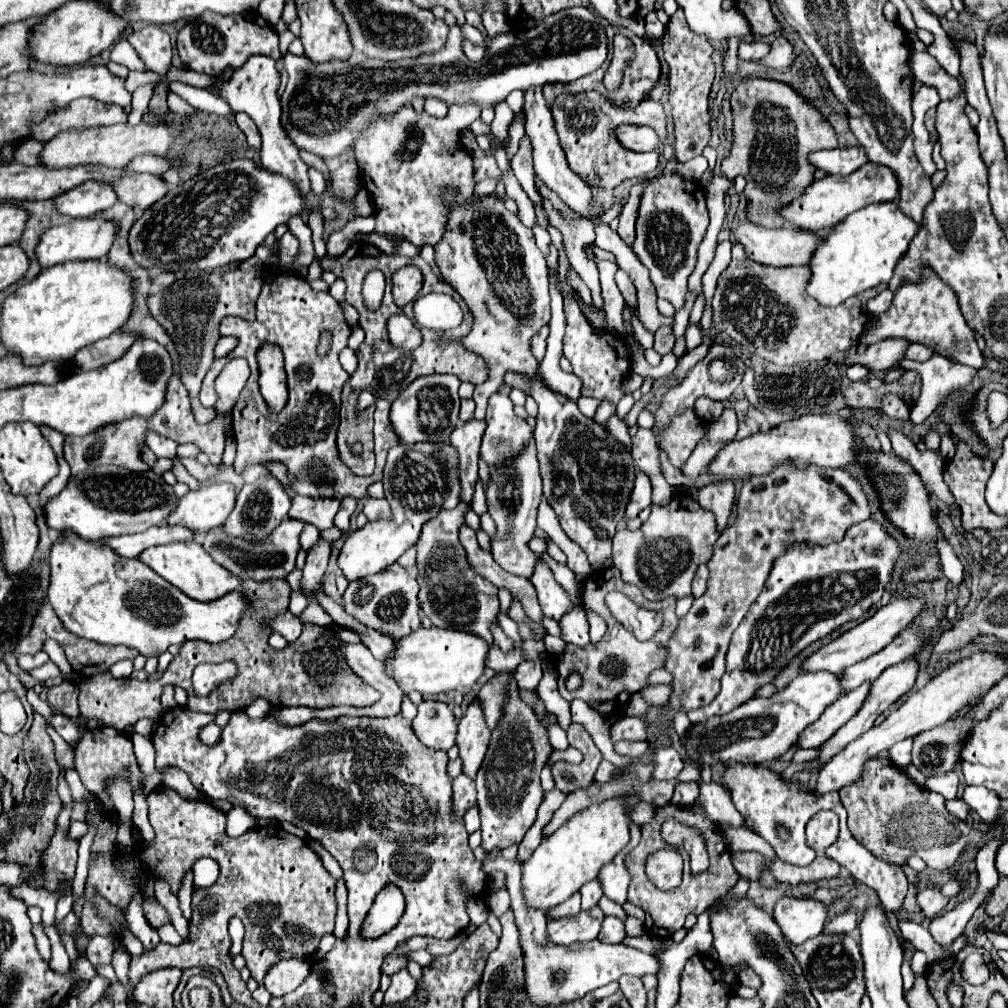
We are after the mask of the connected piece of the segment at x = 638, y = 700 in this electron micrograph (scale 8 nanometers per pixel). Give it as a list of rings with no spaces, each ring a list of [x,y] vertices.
[[[639,693],[633,694],[627,703],[625,714],[628,716],[640,716],[647,712],[649,704],[641,698]]]

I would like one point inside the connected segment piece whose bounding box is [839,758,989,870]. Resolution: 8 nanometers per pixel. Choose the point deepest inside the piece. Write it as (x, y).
(883, 806)

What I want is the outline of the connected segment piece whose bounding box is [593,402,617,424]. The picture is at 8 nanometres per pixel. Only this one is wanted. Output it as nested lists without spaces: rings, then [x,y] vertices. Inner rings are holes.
[[[601,402],[601,406],[597,408],[597,414],[595,414],[595,422],[599,422],[599,424],[603,424],[609,416],[613,416],[615,414],[615,404],[609,404],[609,402]]]

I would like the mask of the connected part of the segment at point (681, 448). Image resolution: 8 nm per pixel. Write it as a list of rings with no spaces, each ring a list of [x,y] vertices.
[[[693,408],[685,410],[681,416],[671,420],[669,428],[663,432],[661,448],[669,454],[673,466],[681,468],[687,462],[697,442],[705,436],[705,430],[707,430],[707,422],[697,418]]]

